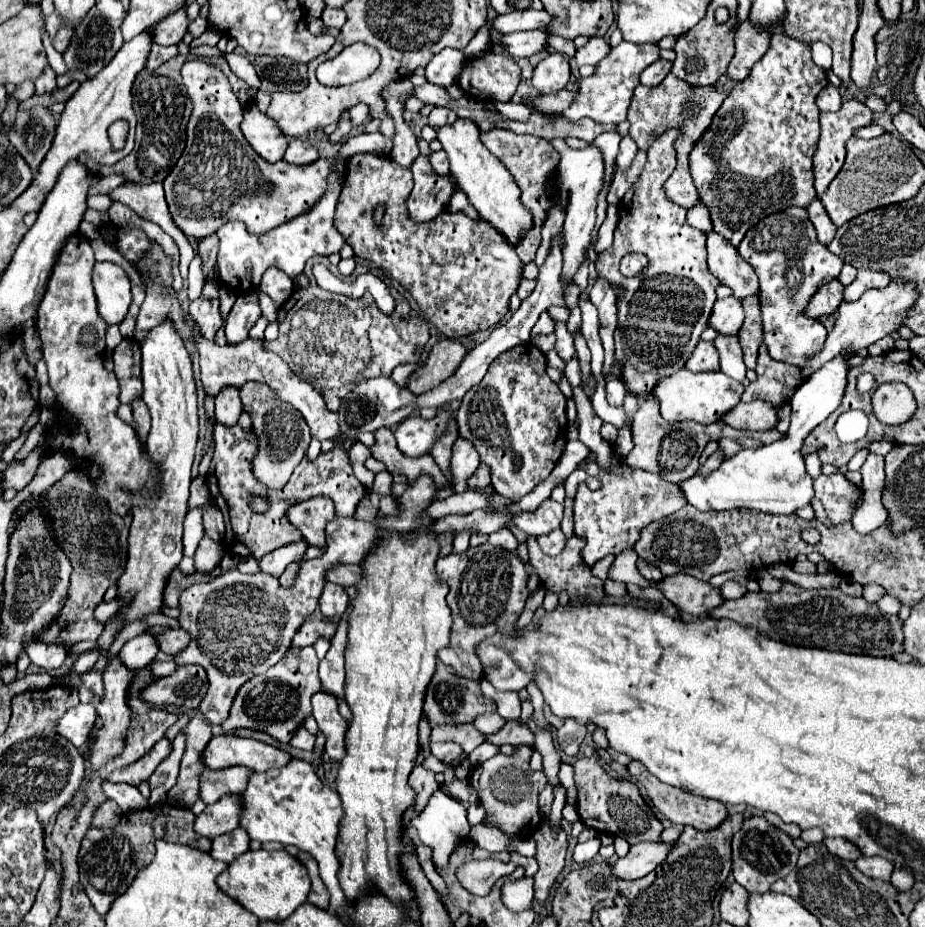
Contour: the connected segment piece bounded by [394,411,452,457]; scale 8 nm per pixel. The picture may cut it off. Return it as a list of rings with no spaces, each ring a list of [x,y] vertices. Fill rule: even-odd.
[[[438,411],[438,415],[432,421],[426,419],[404,419],[396,429],[396,445],[400,453],[406,457],[420,457],[428,449],[434,447],[434,443],[440,439],[440,435],[446,429],[446,421],[450,419],[450,411]]]

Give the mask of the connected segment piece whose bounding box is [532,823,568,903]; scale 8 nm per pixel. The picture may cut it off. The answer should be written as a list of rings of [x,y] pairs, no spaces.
[[[544,823],[532,839],[536,841],[536,861],[538,861],[538,873],[534,875],[534,895],[540,903],[546,901],[552,883],[556,881],[558,873],[564,867],[564,857],[566,857],[566,833],[560,831],[556,839],[550,835],[550,825]]]

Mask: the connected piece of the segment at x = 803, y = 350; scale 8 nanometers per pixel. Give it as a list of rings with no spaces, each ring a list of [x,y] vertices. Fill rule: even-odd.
[[[790,207],[762,219],[746,233],[738,245],[738,253],[760,279],[764,343],[768,345],[772,359],[802,365],[810,355],[820,351],[826,341],[824,325],[816,319],[804,317],[808,299],[812,299],[820,285],[836,279],[844,263],[830,253],[826,245],[820,245],[814,225],[802,207]]]

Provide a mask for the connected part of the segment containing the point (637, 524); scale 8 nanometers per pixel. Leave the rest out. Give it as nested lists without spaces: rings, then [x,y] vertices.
[[[592,451],[582,463],[578,463],[578,469],[582,467],[588,475],[594,475],[602,481],[600,491],[590,491],[584,483],[580,483],[574,503],[574,535],[586,541],[586,547],[582,549],[582,561],[590,567],[606,555],[618,555],[620,551],[630,549],[640,537],[638,531],[642,527],[686,505],[684,493],[682,489],[678,489],[678,485],[672,485],[662,477],[656,477],[654,473],[630,469],[628,465],[624,465],[624,459],[618,453],[614,453],[614,457],[616,469],[608,471],[596,465],[596,455]]]

